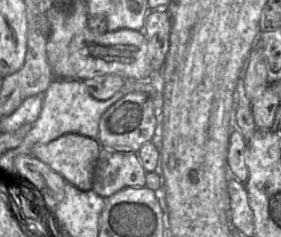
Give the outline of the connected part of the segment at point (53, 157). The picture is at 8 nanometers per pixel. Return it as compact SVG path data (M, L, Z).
M67 133L49 143L34 145L32 155L77 189L89 191L101 147L97 139Z

